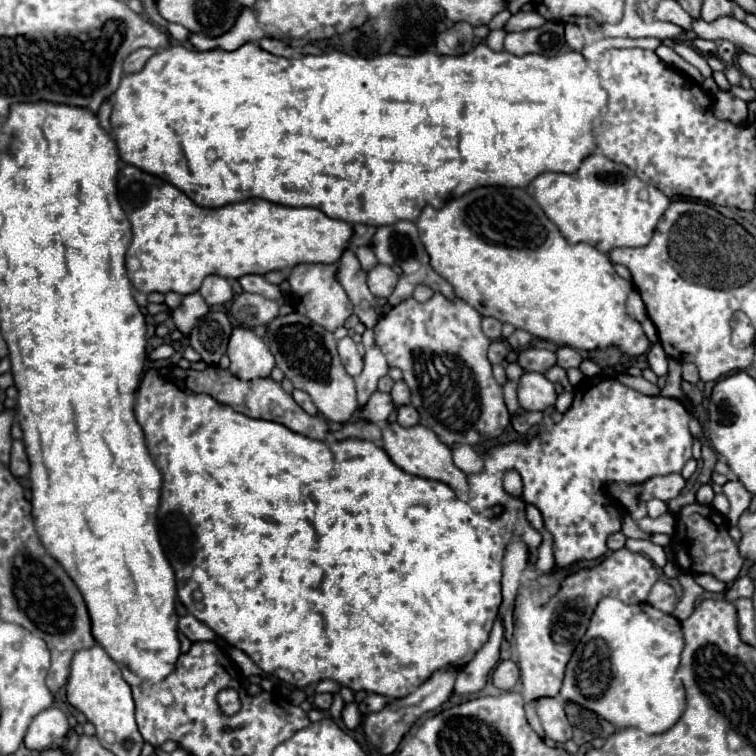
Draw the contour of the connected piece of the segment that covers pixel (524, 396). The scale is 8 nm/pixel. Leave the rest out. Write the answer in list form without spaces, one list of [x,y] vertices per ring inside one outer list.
[[[524,372],[518,382],[518,404],[524,410],[544,410],[554,406],[556,392],[554,384],[544,374]]]

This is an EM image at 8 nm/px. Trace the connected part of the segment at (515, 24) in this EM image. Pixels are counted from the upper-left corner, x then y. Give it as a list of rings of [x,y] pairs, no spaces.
[[[516,12],[516,14],[512,14],[510,16],[510,20],[506,22],[506,26],[504,26],[504,30],[506,32],[522,32],[522,30],[530,30],[530,28],[538,28],[538,26],[542,26],[546,20],[540,16],[540,14],[536,14],[536,12]]]

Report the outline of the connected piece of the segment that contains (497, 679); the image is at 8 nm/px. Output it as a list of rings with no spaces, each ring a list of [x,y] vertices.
[[[504,660],[504,662],[500,662],[492,670],[490,678],[492,678],[492,682],[494,682],[496,688],[500,688],[500,690],[512,690],[516,686],[518,678],[520,678],[520,670],[518,670],[518,666],[512,660]]]

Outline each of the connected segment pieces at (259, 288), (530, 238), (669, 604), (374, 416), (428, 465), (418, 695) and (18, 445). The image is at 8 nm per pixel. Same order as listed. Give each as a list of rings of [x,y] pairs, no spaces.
[[[248,274],[248,276],[240,276],[238,278],[238,284],[242,286],[244,292],[254,292],[254,294],[260,294],[264,298],[270,298],[270,300],[278,300],[282,294],[280,294],[280,288],[266,282],[264,276],[258,276],[258,274]]]
[[[476,188],[450,200],[442,210],[426,206],[416,220],[416,226],[420,240],[430,254],[432,268],[452,284],[458,298],[476,308],[482,316],[492,316],[514,328],[526,330],[532,336],[576,350],[618,348],[628,356],[648,352],[650,342],[644,336],[640,322],[632,320],[626,312],[626,298],[632,284],[616,274],[604,252],[584,242],[566,242],[556,224],[546,218],[544,210],[524,188]]]
[[[658,580],[650,590],[648,604],[670,614],[674,610],[674,602],[676,602],[676,594],[674,594],[672,586],[666,580]]]
[[[374,392],[368,400],[368,404],[364,404],[360,410],[358,410],[358,416],[360,420],[366,420],[366,422],[374,422],[374,424],[382,424],[386,422],[388,414],[392,412],[394,408],[394,402],[390,398],[390,394],[382,394],[382,392]]]
[[[398,422],[386,424],[386,426],[382,428],[382,448],[388,452],[390,460],[392,460],[398,468],[402,468],[404,472],[408,472],[408,474],[444,482],[444,484],[448,484],[450,488],[454,488],[456,492],[460,492],[460,494],[468,490],[466,474],[454,466],[450,448],[448,448],[446,444],[442,444],[442,442],[438,440],[438,436],[436,436],[430,428],[426,428],[426,426],[422,426],[422,424],[416,424],[416,426],[412,426],[412,428],[402,428]]]
[[[444,668],[444,670],[438,670],[430,676],[430,680],[426,680],[416,692],[404,696],[404,698],[398,698],[398,700],[392,700],[388,702],[380,712],[374,712],[374,714],[368,714],[364,720],[362,720],[362,728],[364,728],[364,734],[366,734],[366,740],[370,746],[374,746],[380,754],[392,754],[396,752],[400,740],[404,738],[404,734],[414,726],[414,722],[424,716],[426,712],[430,710],[436,710],[440,708],[448,698],[450,694],[454,692],[454,680],[456,680],[456,670],[452,668]]]
[[[14,440],[12,454],[10,454],[10,472],[16,478],[22,478],[22,476],[28,474],[28,470],[30,470],[30,464],[28,464],[28,456],[26,456],[24,444],[22,444],[22,440]]]

